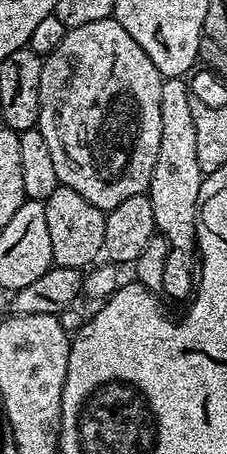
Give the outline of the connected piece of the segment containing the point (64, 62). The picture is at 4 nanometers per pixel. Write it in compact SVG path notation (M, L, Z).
M114 18L99 20L98 22L86 22L86 26L69 28L64 33L62 42L49 56L43 57L42 82L40 83L40 122L39 129L42 138L46 138L46 147L50 150L50 159L54 161L54 170L58 173L60 184L70 190L78 190L86 202L101 208L104 213L110 211L114 206L126 202L126 198L143 196L148 191L150 174L154 174L154 162L158 162L158 142L162 142L162 106L158 106L162 86L165 77L161 76L158 66L150 62L150 54L126 34L126 30Z

